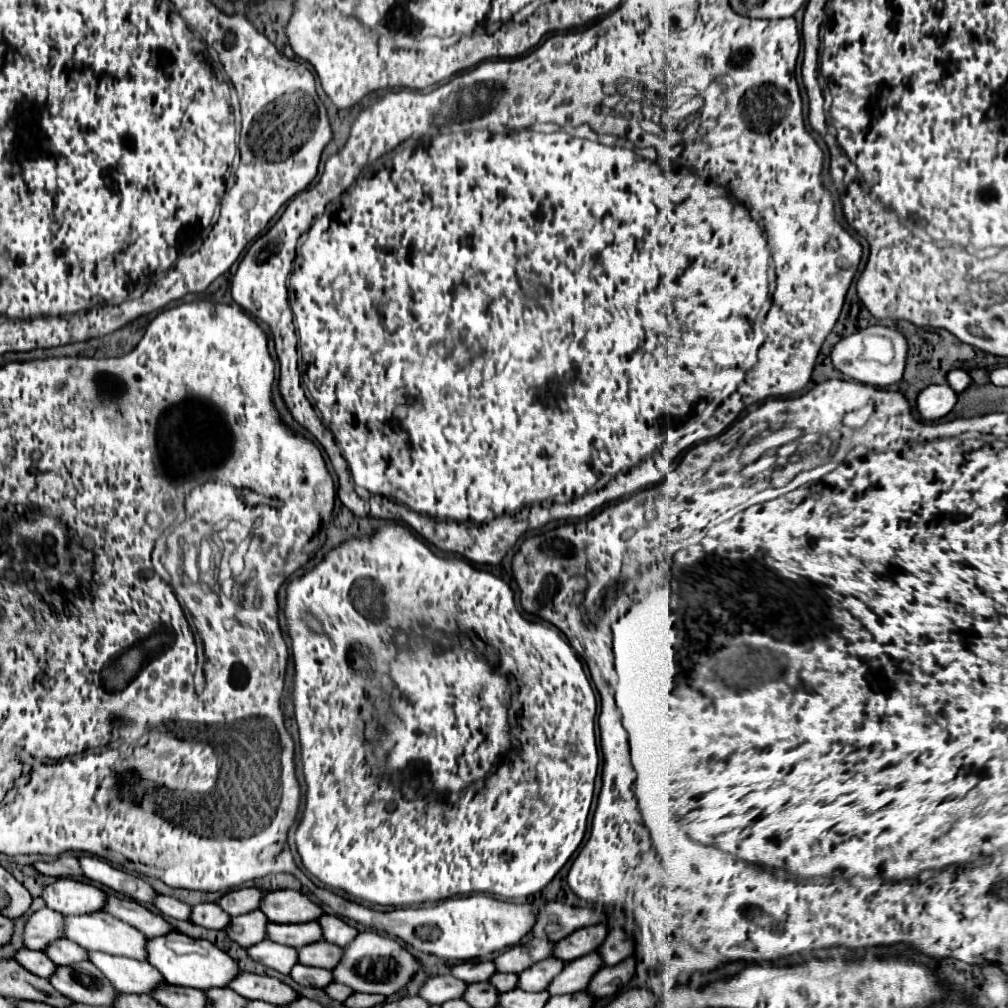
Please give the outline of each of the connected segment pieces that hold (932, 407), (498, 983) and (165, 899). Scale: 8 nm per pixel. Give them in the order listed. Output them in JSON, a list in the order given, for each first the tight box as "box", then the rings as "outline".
[{"box":[918,384,958,420],"outline":[[[934,384],[918,394],[918,412],[924,420],[944,418],[956,404],[958,394],[948,384]]]},{"box":[490,972,518,992],"outline":[[[498,972],[496,976],[490,978],[490,982],[492,982],[500,992],[508,992],[508,990],[514,990],[514,988],[518,986],[518,974]]]},{"box":[154,896,192,920],"outline":[[[158,896],[154,900],[154,906],[164,914],[164,916],[170,916],[170,918],[176,918],[176,920],[190,920],[190,912],[192,912],[192,906],[178,900],[178,898],[172,898],[172,896]]]}]

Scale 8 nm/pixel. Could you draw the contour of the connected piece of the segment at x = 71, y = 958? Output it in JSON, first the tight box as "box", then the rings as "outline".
{"box":[46,938,88,966],"outline":[[[68,938],[56,940],[46,948],[46,954],[50,956],[50,960],[54,960],[58,966],[70,966],[70,964],[78,964],[88,960],[88,950],[80,948],[78,944],[74,944]]]}

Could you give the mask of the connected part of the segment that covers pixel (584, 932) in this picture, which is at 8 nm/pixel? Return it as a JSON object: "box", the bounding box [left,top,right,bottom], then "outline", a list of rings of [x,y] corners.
{"box":[554,924,608,962],"outline":[[[606,924],[580,928],[574,934],[562,938],[560,942],[556,942],[554,956],[562,958],[566,962],[572,962],[572,960],[576,960],[580,956],[596,952],[596,948],[602,946],[602,942],[606,940],[606,934],[608,934],[608,926]]]}

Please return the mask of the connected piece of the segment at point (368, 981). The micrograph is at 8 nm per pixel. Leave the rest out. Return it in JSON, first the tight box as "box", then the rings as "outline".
{"box":[334,932,422,996],"outline":[[[362,932],[354,942],[346,946],[344,960],[334,968],[334,980],[354,988],[354,992],[368,992],[368,994],[382,994],[390,996],[400,992],[414,976],[422,970],[422,962],[412,956],[400,942],[380,936],[376,932]]]}

